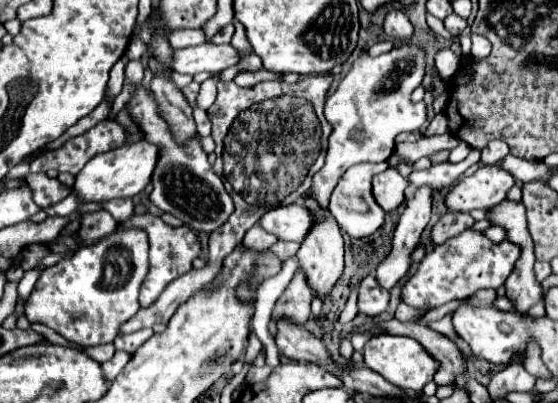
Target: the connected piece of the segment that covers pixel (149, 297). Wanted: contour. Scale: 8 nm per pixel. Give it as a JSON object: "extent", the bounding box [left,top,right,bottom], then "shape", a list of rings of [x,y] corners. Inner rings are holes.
{"extent":[121,215,201,307],"shape":[[[131,215],[125,223],[121,223],[121,229],[133,229],[133,227],[143,229],[149,239],[149,271],[141,285],[139,305],[151,307],[171,281],[175,281],[177,277],[185,275],[193,269],[193,261],[201,253],[201,241],[199,241],[197,233],[193,229],[189,229],[187,225],[171,227],[171,225],[163,223],[161,217],[155,217],[155,215]]]}

